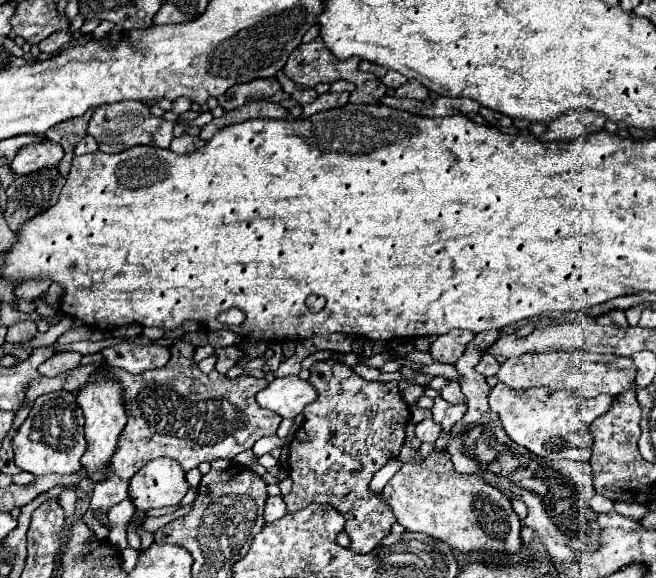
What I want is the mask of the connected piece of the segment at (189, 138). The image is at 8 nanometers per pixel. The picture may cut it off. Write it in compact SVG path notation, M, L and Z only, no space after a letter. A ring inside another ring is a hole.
M183 133L181 137L175 137L175 139L171 141L171 147L169 147L169 149L183 155L183 153L191 153L191 151L203 147L203 145L205 145L205 141L201 141L199 137L193 137L193 135Z

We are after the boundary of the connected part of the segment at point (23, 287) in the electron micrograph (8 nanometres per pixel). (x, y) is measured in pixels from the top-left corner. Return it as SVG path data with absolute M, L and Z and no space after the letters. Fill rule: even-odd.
M27 281L27 283L21 283L15 287L15 299L19 301L33 301L35 297L41 297L47 287L51 283L49 281Z

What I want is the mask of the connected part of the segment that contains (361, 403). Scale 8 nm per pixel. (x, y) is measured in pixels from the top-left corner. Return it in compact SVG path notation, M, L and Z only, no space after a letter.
M333 359L315 363L309 383L313 383L317 391L317 401L305 407L305 421L289 445L289 477L293 481L293 489L289 495L283 495L283 501L287 505L287 511L303 509L309 503L327 503L335 507L345 517L345 531L351 537L351 549L355 553L369 553L383 537L391 533L391 525L397 521L395 513L383 501L381 493L369 489L369 481L389 459L399 457L405 443L405 427L411 419L411 409L403 401L397 381L365 381L353 369Z

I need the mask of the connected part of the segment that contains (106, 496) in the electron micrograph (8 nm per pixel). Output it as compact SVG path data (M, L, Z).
M173 343L169 365L141 375L131 375L125 369L113 369L109 365L103 367L111 371L111 375L123 385L127 425L111 457L109 475L97 481L89 509L83 515L83 521L97 537L107 539L109 535L109 529L103 525L97 513L107 511L111 505L123 501L127 497L129 477L133 477L133 473L137 473L149 461L157 457L169 457L175 459L187 473L201 461L231 461L241 451L251 449L257 439L277 431L281 417L269 409L259 407L255 401L255 393L267 387L265 377L255 379L239 375L229 379L217 371L205 375L193 363L193 351L195 347L191 343Z

